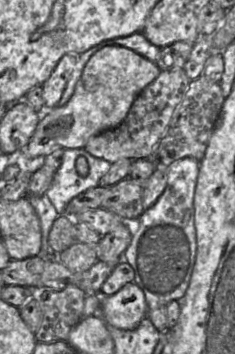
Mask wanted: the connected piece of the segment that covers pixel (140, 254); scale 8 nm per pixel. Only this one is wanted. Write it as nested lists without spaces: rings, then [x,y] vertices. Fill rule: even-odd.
[[[192,157],[182,158],[180,160],[173,162],[168,167],[167,184],[164,192],[150,208],[146,209],[142,213],[142,215],[138,218],[136,222],[129,222],[133,225],[133,235],[130,245],[123,254],[123,259],[127,263],[129,263],[134,270],[135,274],[134,282],[143,290],[148,310],[156,309],[161,306],[167,306],[167,304],[173,300],[181,301],[188,288],[196,260],[196,250],[197,250],[196,230],[194,224],[194,193],[196,189],[198,174],[199,174],[199,161]]]

